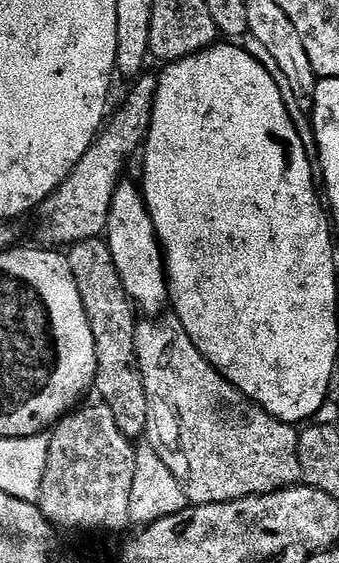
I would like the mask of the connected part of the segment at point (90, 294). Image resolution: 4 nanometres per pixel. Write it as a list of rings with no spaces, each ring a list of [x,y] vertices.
[[[91,238],[72,245],[66,253],[70,269],[73,270],[74,280],[77,282],[78,292],[81,294],[82,305],[85,306],[86,317],[89,318],[90,329],[95,339],[95,357],[97,370],[95,371],[94,391],[98,392],[100,401],[109,406],[113,416],[117,418],[118,428],[130,440],[138,439],[146,433],[148,422],[148,398],[145,394],[143,380],[140,377],[135,358],[135,315],[134,309],[123,288],[120,275],[113,263],[112,252],[104,239]]]

